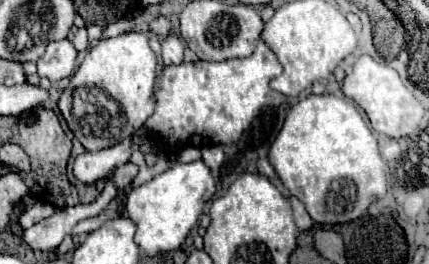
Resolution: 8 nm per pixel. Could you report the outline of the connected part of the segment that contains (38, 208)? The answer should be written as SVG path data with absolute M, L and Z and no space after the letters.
M35 202L31 208L27 208L27 210L21 214L19 222L21 222L23 228L29 228L29 226L33 226L35 222L51 216L53 212L55 212L55 206L53 206L53 204L49 204L49 202Z

